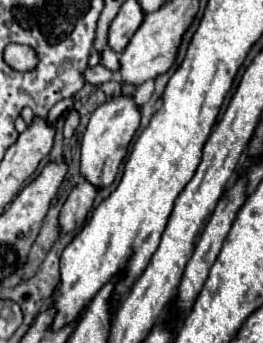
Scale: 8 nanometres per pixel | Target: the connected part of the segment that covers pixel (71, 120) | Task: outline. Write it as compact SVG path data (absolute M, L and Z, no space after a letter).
M73 110L73 112L67 112L65 116L65 128L63 128L63 136L65 140L69 140L73 134L75 134L75 128L79 124L79 114Z

